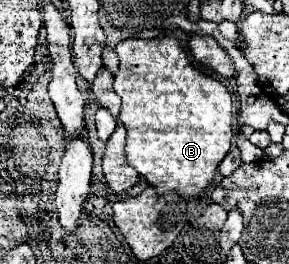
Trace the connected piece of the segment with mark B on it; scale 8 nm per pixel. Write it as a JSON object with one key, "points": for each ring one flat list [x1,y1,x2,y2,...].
{"points":[[162,36,156,40,128,38,116,44,120,70,114,78,114,90,122,98,120,122,128,130,126,158,128,164,156,188,156,192,178,192,180,196,196,196,206,190,216,174,218,164,232,148,232,96,228,88,194,68,180,40]]}

